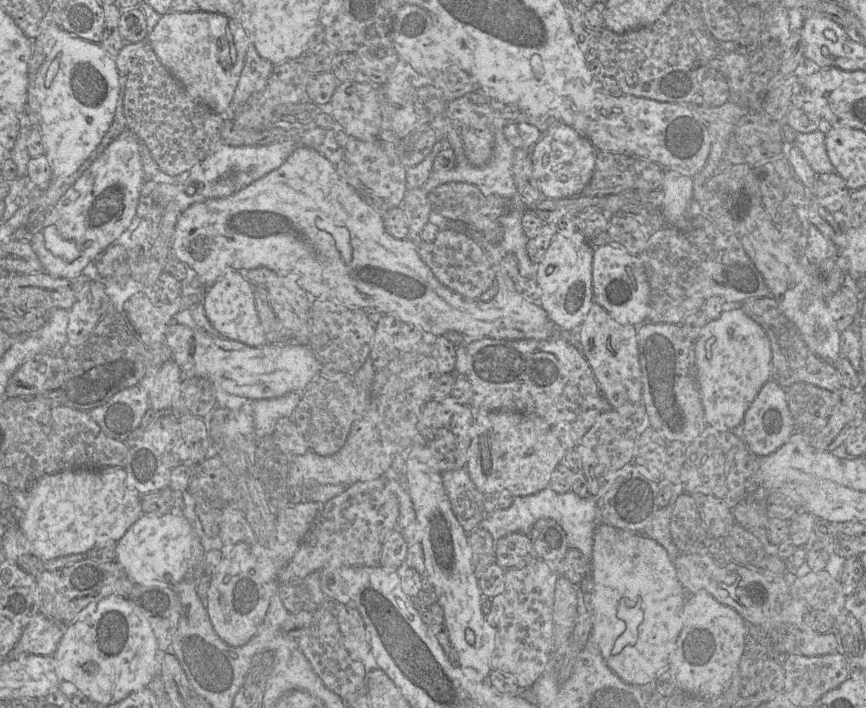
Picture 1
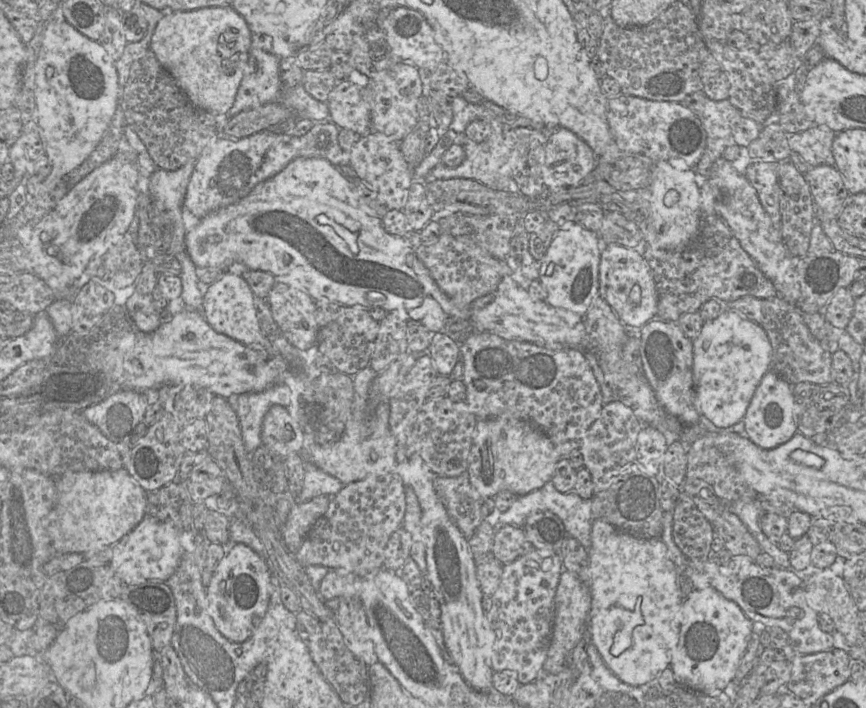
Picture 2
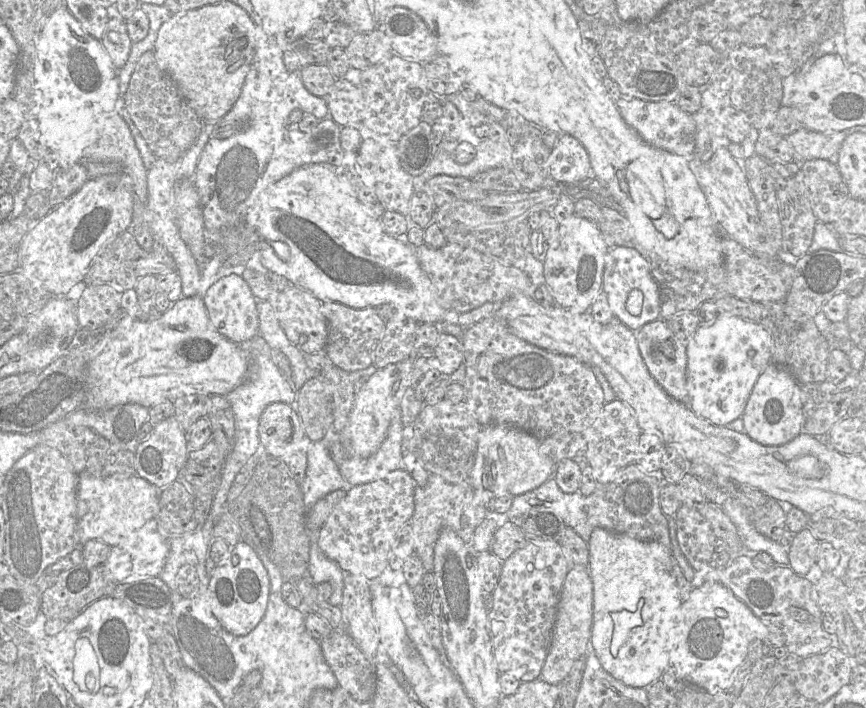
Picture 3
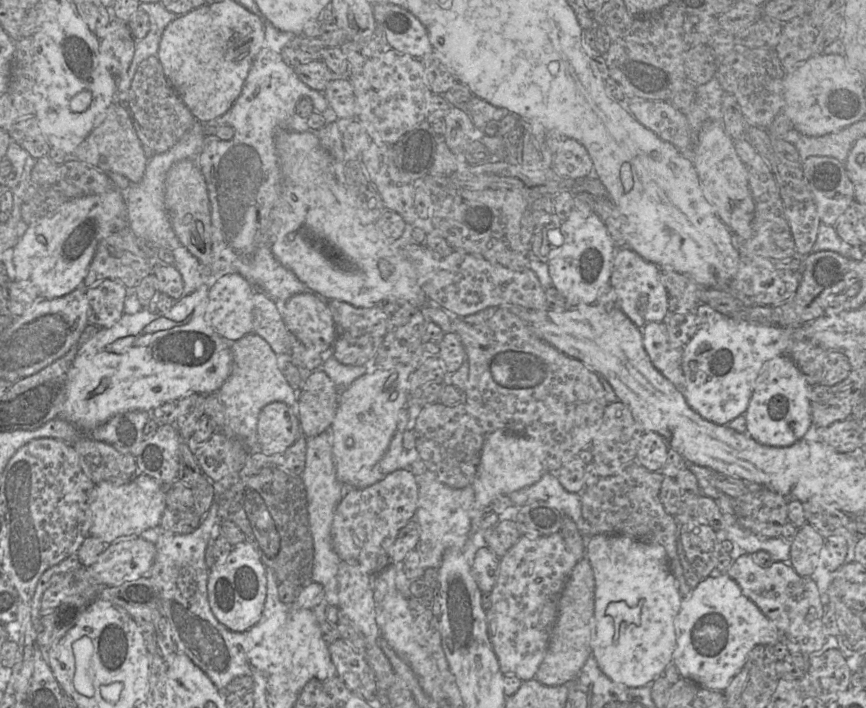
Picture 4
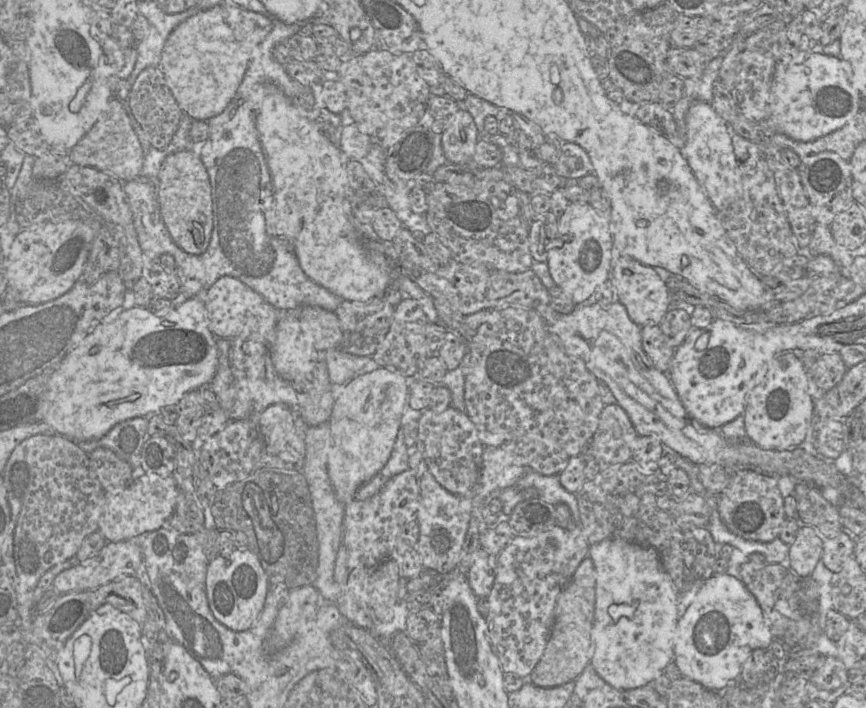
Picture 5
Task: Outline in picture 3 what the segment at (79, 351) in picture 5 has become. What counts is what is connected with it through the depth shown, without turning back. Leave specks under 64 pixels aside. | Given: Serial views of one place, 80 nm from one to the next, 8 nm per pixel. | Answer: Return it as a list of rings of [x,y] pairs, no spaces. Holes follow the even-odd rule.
[[[197,295],[189,298],[180,298],[170,310],[166,311],[159,318],[140,321],[130,316],[123,317],[117,326],[97,343],[91,352],[91,361],[88,363],[86,369],[87,401],[85,407],[93,410],[103,410],[126,404],[137,404],[150,409],[163,402],[174,402],[176,399],[188,395],[226,396],[243,382],[248,367],[249,360],[242,347],[218,334],[210,324],[203,297]]]

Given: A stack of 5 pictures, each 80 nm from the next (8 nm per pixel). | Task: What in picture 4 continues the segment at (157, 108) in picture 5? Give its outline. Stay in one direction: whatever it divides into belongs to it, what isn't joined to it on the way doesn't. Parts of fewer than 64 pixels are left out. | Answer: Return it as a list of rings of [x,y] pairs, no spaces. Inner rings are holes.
[[[157,56],[146,58],[137,67],[129,90],[128,105],[154,154],[172,148],[197,121],[170,85]]]

